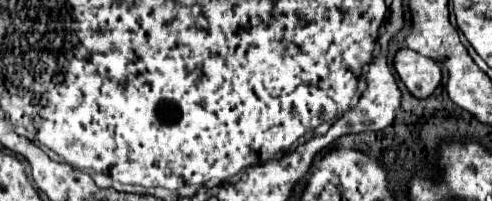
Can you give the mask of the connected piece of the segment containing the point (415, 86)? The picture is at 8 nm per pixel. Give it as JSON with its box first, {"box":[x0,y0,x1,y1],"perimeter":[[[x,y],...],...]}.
{"box":[393,49,441,99],"perimeter":[[[399,49],[393,57],[393,67],[405,87],[419,99],[425,99],[441,81],[439,65],[411,49]]]}

